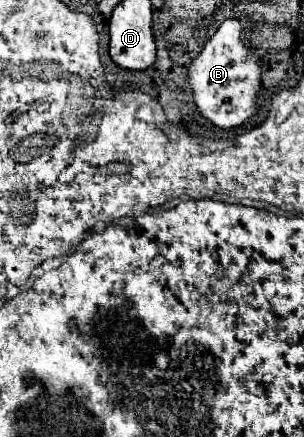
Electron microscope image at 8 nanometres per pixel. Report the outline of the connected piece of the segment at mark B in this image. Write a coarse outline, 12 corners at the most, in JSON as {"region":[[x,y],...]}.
{"region":[[236,18],[188,66],[200,114],[218,128],[246,122],[260,60]]}

